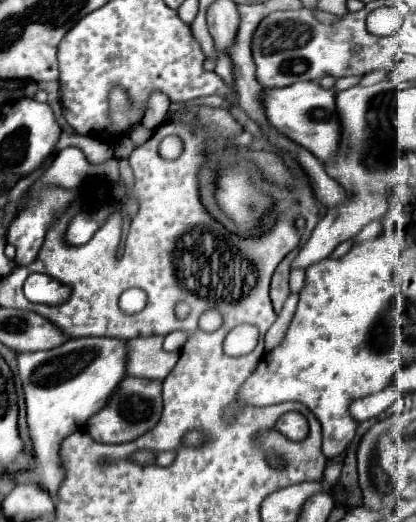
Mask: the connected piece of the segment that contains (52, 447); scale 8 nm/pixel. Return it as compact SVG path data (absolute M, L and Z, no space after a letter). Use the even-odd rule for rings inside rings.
M78 338L68 340L58 348L46 352L26 352L18 354L18 366L26 396L28 428L34 442L36 466L26 472L16 472L18 482L38 482L52 496L56 496L56 486L64 470L60 470L60 442L68 434L82 430L92 414L96 414L114 388L126 376L128 360L128 340L122 338Z

